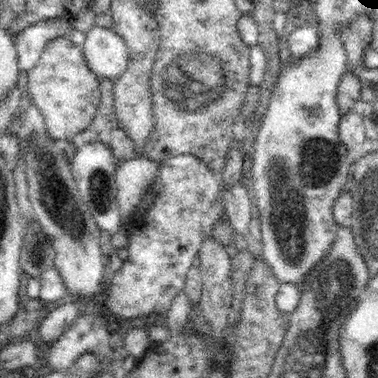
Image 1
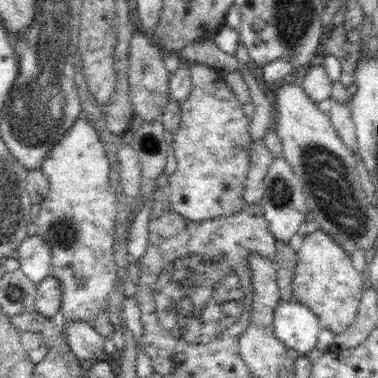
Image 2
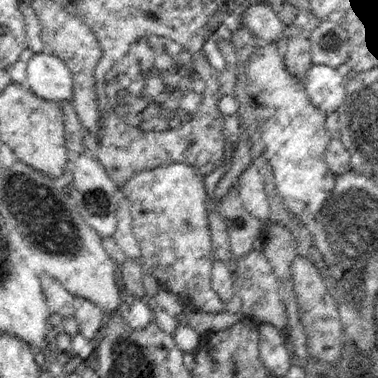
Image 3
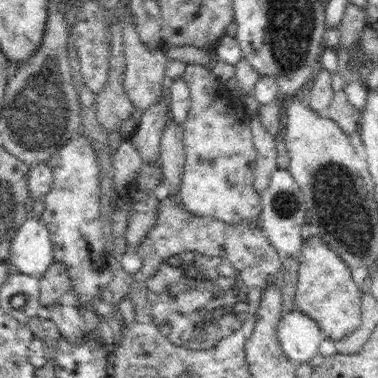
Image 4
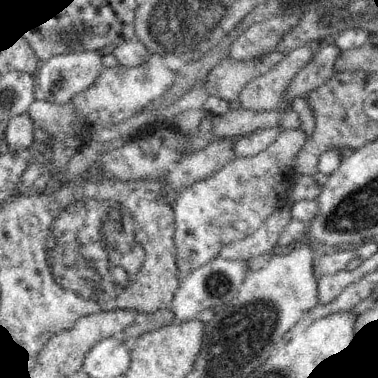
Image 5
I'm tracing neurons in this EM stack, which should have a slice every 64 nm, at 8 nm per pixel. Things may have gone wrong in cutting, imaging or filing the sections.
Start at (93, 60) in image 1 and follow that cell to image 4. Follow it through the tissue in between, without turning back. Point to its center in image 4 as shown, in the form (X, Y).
(299, 336)

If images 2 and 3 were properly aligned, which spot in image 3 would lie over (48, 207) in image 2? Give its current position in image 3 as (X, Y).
(321, 137)

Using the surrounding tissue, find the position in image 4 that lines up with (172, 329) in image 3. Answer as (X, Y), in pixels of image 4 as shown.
(240, 57)

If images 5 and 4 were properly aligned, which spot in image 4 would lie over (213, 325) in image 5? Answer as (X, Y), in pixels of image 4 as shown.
(320, 233)

